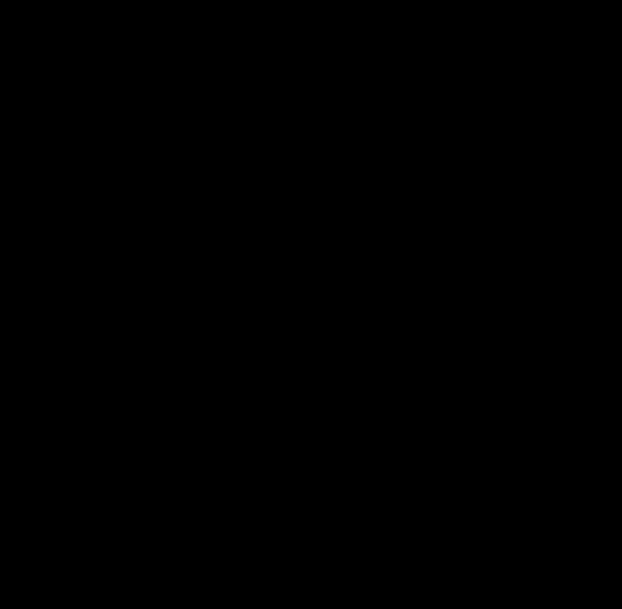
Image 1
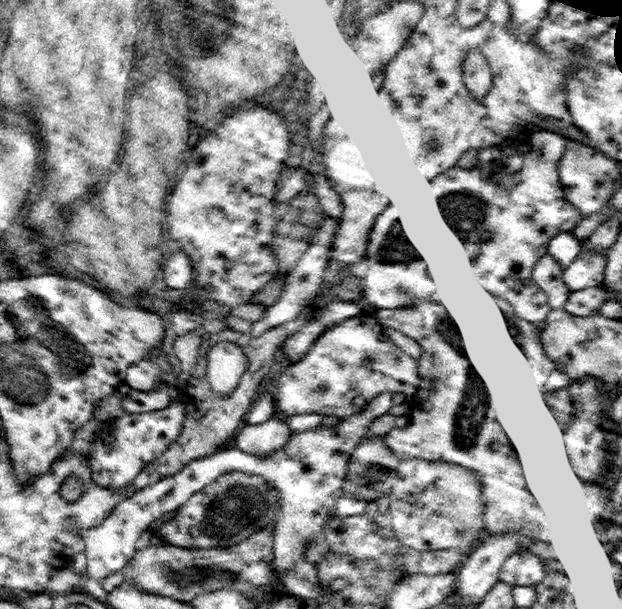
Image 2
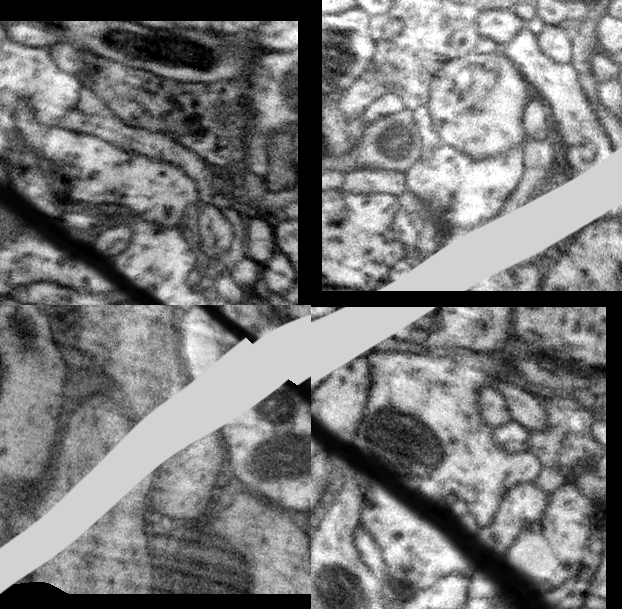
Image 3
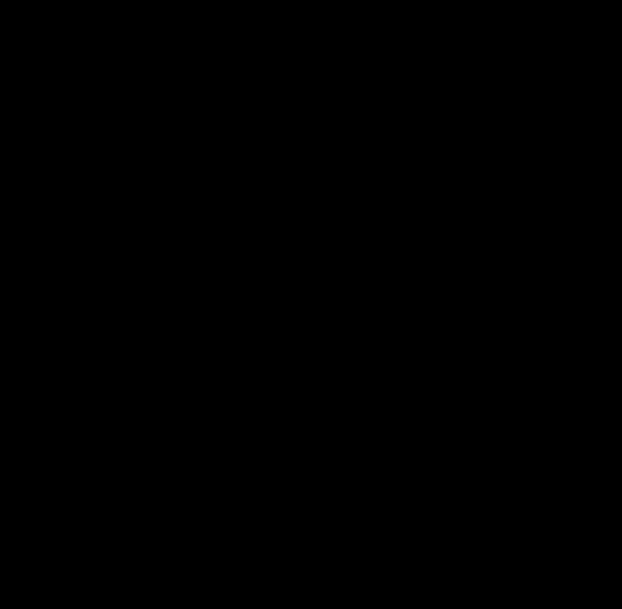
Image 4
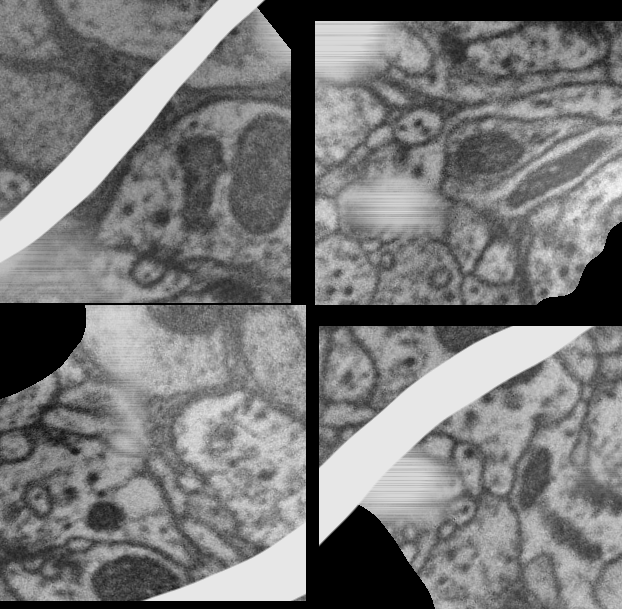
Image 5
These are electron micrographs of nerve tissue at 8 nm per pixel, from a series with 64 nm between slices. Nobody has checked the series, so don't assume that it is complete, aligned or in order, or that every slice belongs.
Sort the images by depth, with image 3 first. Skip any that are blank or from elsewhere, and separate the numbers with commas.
3, 5, 2

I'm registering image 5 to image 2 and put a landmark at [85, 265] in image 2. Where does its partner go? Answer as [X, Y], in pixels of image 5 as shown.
[86, 123]

